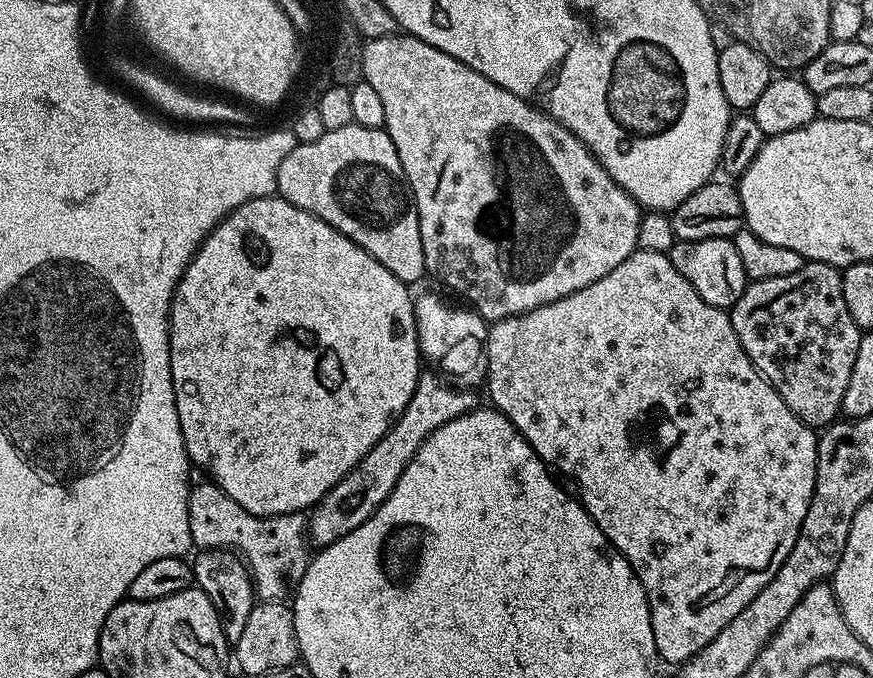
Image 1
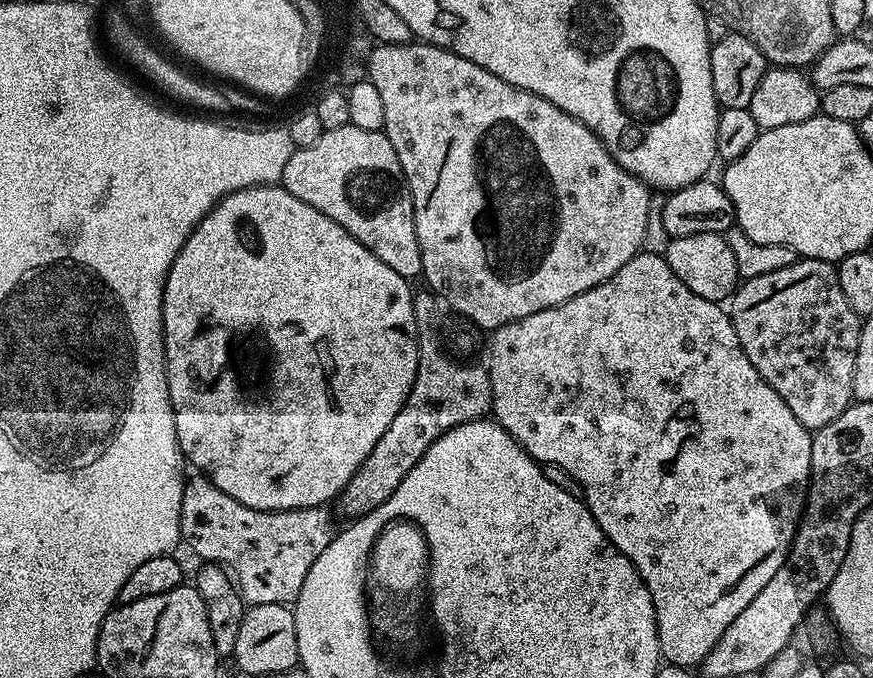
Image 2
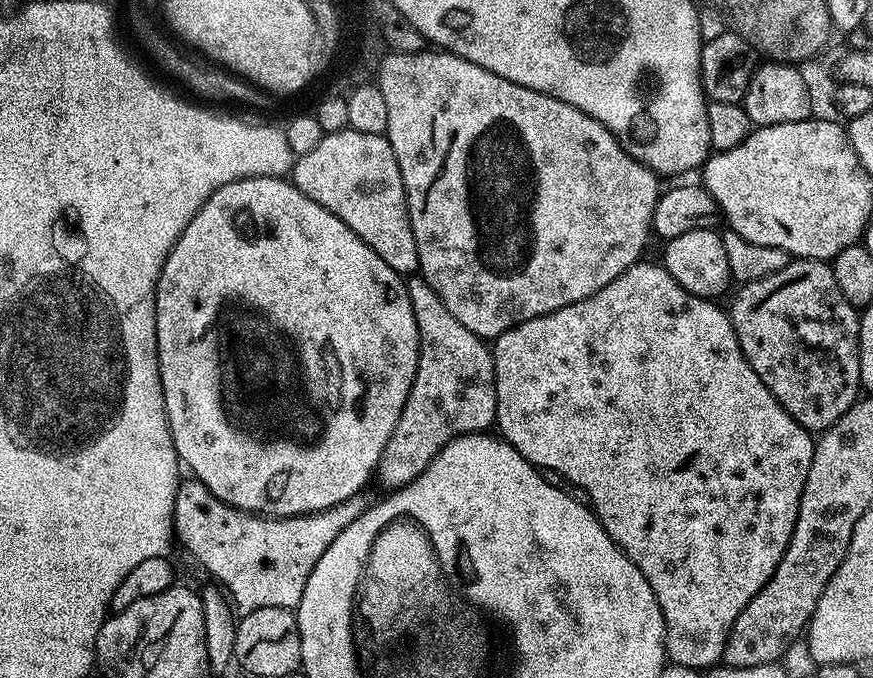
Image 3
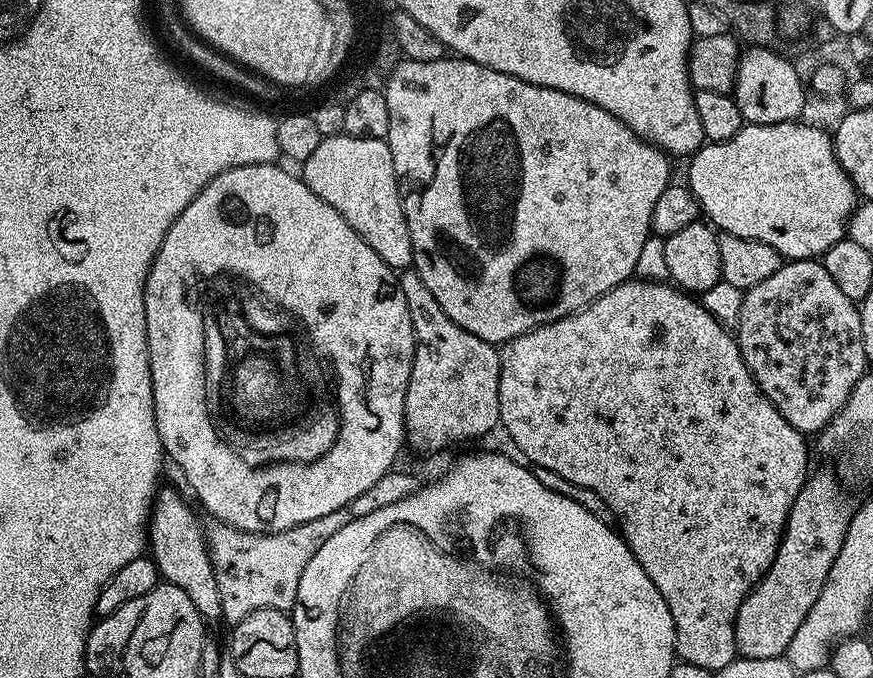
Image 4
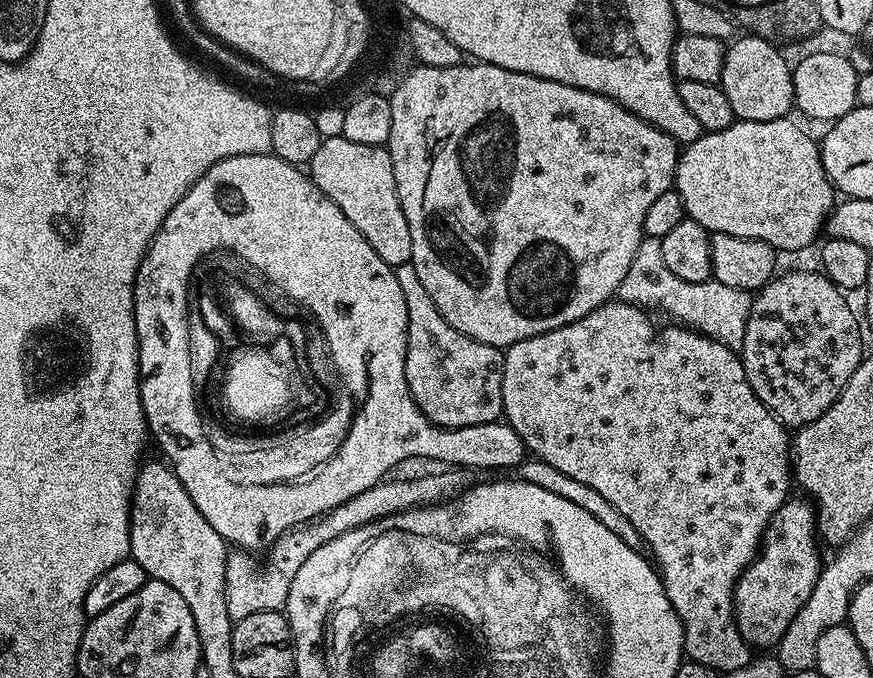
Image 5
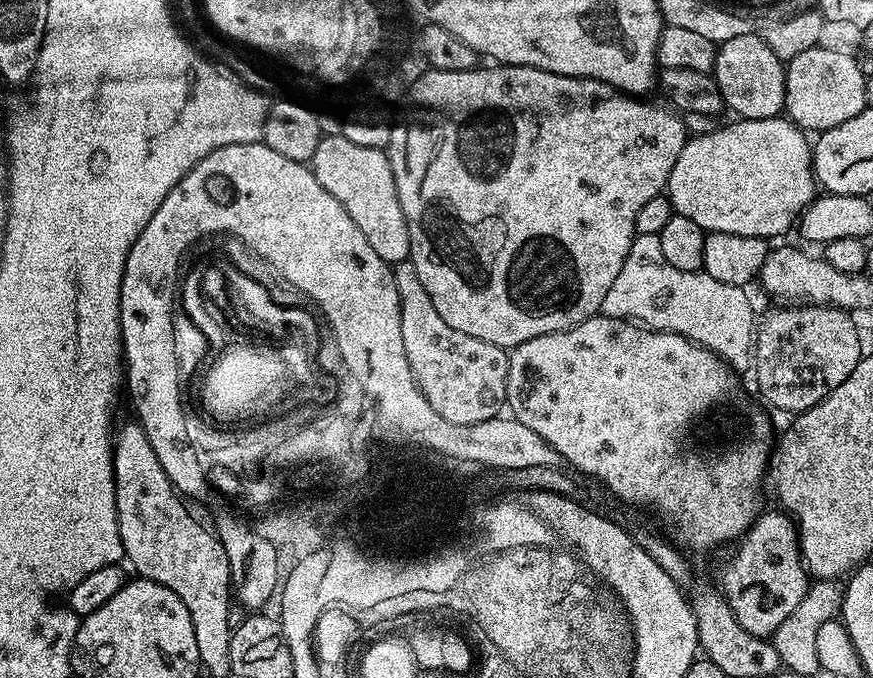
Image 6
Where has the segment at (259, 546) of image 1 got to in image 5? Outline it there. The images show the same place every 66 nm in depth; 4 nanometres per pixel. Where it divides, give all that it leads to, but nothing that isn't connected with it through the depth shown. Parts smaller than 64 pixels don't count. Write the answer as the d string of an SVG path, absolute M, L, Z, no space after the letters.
M416 476L413 480L392 479L385 478L379 484L370 486L370 490L362 490L362 494L354 494L354 498L350 501L325 513L320 519L282 534L269 549L270 556L264 572L256 568L257 559L247 551L231 551L227 555L225 564L225 588L226 607L233 623L241 621L242 618L248 618L250 614L285 609L294 575L319 546L324 546L326 542L333 541L334 538L352 529L361 528L364 524L392 516L396 512L409 512L412 508L424 507L426 489L424 476L423 478Z

